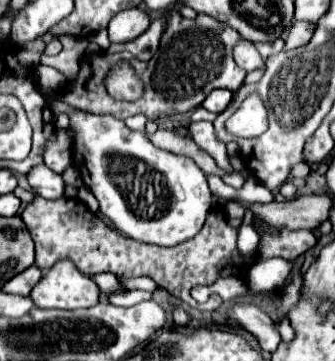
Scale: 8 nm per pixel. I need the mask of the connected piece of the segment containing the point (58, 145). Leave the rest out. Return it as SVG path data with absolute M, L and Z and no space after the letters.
M57 129L55 135L49 139L45 151L45 165L51 167L55 173L63 173L67 165L71 165L71 141L67 137L67 129Z

